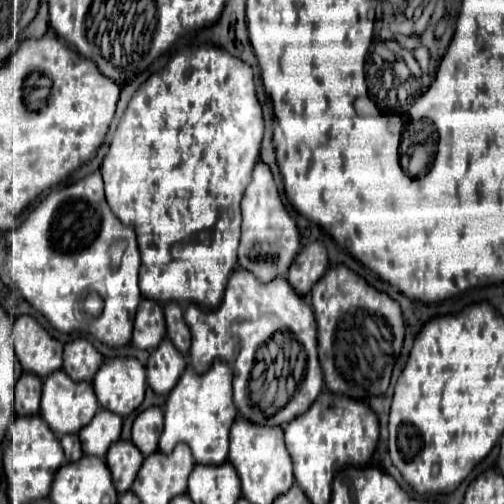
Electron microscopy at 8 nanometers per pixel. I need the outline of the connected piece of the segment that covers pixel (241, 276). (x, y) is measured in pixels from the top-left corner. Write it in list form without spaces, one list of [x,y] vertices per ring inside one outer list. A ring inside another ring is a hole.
[[[236,266],[228,278],[228,286],[226,286],[226,294],[224,294],[224,300],[222,304],[218,306],[218,310],[200,310],[200,306],[196,304],[190,304],[184,312],[184,320],[188,322],[188,328],[192,330],[192,346],[190,346],[190,364],[192,368],[202,374],[204,370],[208,370],[208,366],[212,364],[214,358],[224,358],[224,362],[230,364],[232,372],[234,372],[234,404],[236,408],[240,410],[240,414],[244,418],[248,418],[250,422],[258,422],[258,424],[276,424],[278,422],[278,414],[272,416],[272,418],[266,418],[256,406],[252,406],[250,402],[250,394],[248,394],[248,378],[250,378],[250,370],[254,366],[254,354],[258,350],[260,344],[264,344],[274,332],[280,332],[280,330],[290,330],[292,334],[296,334],[296,340],[304,346],[304,354],[308,354],[308,362],[306,362],[306,376],[304,376],[304,382],[302,386],[298,388],[298,392],[290,398],[290,402],[280,410],[280,426],[288,424],[292,418],[304,414],[308,410],[308,406],[316,400],[316,396],[320,394],[322,390],[322,368],[320,368],[320,362],[318,362],[318,350],[316,350],[316,320],[314,320],[314,314],[312,314],[312,308],[308,304],[308,300],[298,294],[296,290],[292,290],[290,282],[282,276],[276,276],[274,280],[270,280],[268,284],[262,284],[250,270],[244,270],[240,266]]]

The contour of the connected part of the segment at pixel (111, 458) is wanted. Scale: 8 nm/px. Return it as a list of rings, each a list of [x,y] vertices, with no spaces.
[[[118,440],[108,448],[106,464],[112,472],[116,490],[122,494],[132,488],[132,482],[142,466],[142,452],[130,440]]]

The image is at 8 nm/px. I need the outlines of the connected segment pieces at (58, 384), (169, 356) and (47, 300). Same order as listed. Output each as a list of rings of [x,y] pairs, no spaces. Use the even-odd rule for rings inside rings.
[[[56,370],[44,378],[40,416],[48,422],[54,434],[76,434],[80,426],[86,426],[92,420],[96,410],[98,410],[98,402],[90,382],[76,382],[64,370]]]
[[[164,338],[156,350],[152,350],[146,364],[146,382],[156,394],[168,394],[184,372],[186,358],[172,344],[170,338]]]
[[[100,170],[88,174],[86,178],[52,190],[32,212],[30,216],[18,226],[16,230],[8,232],[8,272],[14,286],[22,292],[22,296],[46,316],[46,320],[60,332],[88,332],[100,342],[108,346],[124,346],[130,342],[132,336],[132,318],[136,314],[136,306],[142,298],[138,288],[138,270],[140,270],[140,250],[136,232],[126,230],[118,218],[110,212],[102,188]],[[116,236],[126,236],[128,246],[124,250],[122,262],[116,270],[110,268],[106,260],[106,248]],[[90,294],[98,294],[102,298],[102,312],[98,316],[86,312],[84,302]]]

